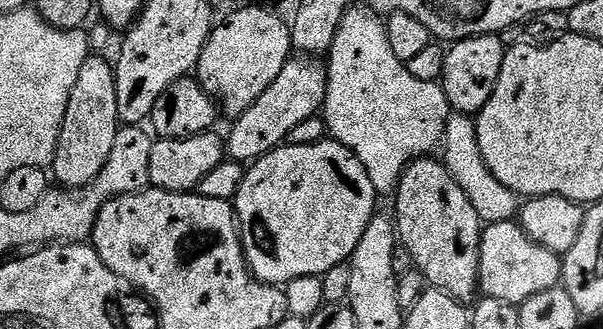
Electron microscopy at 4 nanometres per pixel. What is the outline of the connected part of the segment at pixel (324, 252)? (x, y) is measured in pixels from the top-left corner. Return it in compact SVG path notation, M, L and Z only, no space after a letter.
M327 139L311 145L283 143L258 158L243 172L242 182L232 202L242 238L246 266L255 280L284 287L301 277L321 277L332 267L347 264L360 243L360 235L376 216L376 194L364 163L339 141Z

